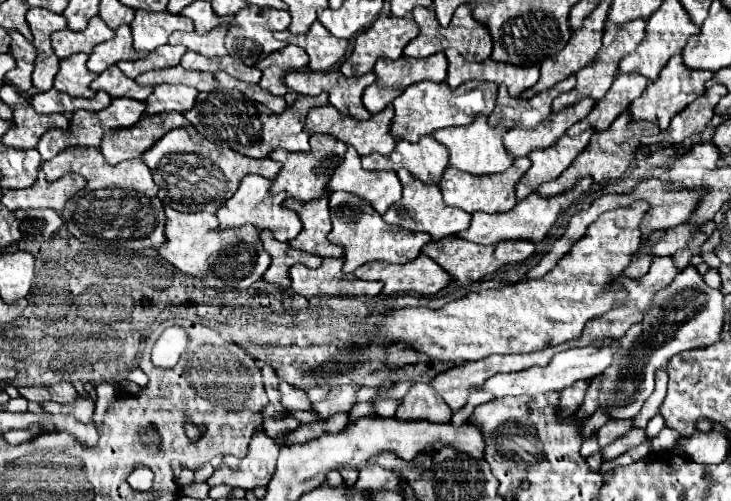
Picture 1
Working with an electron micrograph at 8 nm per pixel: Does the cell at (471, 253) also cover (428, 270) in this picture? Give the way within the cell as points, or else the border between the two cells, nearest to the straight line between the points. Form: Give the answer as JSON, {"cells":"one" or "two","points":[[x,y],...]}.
{"cells":"two","points":[[421,253],[426,254],[443,270],[447,271],[447,274],[451,277],[448,288]]}

